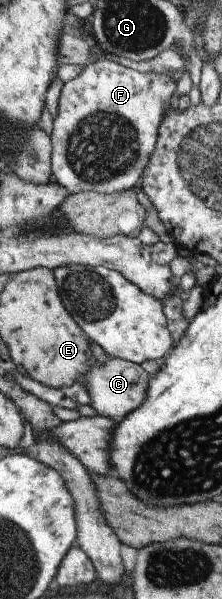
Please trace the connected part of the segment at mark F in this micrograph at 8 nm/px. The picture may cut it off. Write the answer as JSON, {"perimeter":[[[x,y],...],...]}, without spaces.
{"perimeter":[[[101,59],[93,64],[85,65],[82,72],[76,77],[62,84],[59,102],[57,102],[57,114],[53,117],[53,129],[50,135],[52,142],[51,170],[53,181],[59,182],[70,193],[91,192],[111,194],[129,189],[137,188],[142,177],[145,166],[149,164],[149,159],[155,145],[161,120],[167,110],[171,110],[175,104],[176,82],[167,74],[155,74],[155,72],[137,72],[124,64],[119,64],[111,59]]]}

